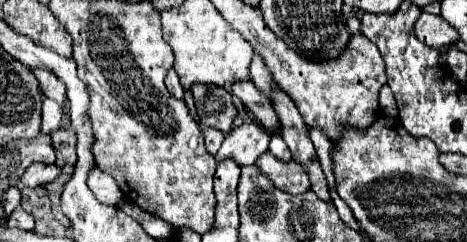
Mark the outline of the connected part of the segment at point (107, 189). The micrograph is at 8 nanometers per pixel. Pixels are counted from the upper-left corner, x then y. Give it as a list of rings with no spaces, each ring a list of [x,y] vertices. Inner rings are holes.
[[[92,170],[88,176],[88,186],[94,192],[94,196],[108,206],[116,206],[118,200],[122,198],[120,188],[116,186],[116,182],[112,182],[112,178],[108,178],[108,174],[100,172],[100,170]]]

